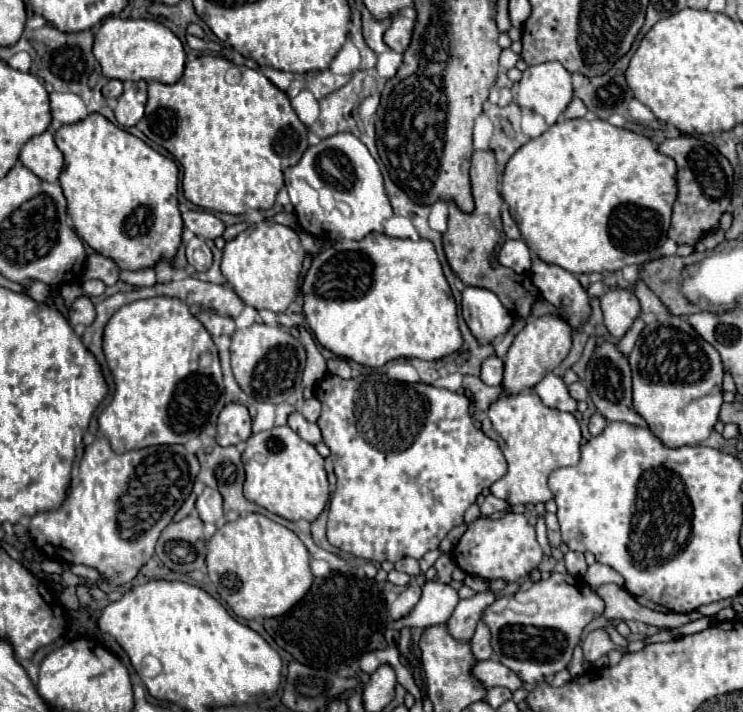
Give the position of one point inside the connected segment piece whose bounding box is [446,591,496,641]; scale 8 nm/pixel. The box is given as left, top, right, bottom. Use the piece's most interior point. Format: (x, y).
(461, 625)

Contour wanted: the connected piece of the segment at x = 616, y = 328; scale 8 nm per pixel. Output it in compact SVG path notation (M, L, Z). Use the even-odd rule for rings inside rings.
M610 289L600 299L600 303L604 311L604 325L616 339L622 339L632 323L640 317L640 303L636 295L628 289Z

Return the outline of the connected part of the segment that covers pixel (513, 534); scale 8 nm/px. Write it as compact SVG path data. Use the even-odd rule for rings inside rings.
M508 513L502 519L490 519L490 517L478 517L472 521L466 529L466 533L460 537L460 541L454 545L454 559L456 565L468 573L476 575L486 581L506 581L516 583L522 577L528 577L534 567L542 561L542 549L536 541L534 527L528 525L526 515Z

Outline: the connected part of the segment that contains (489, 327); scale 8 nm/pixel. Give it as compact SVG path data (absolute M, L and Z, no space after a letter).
M466 287L462 293L462 317L480 345L492 343L498 335L504 335L514 319L504 309L500 299L480 287Z

